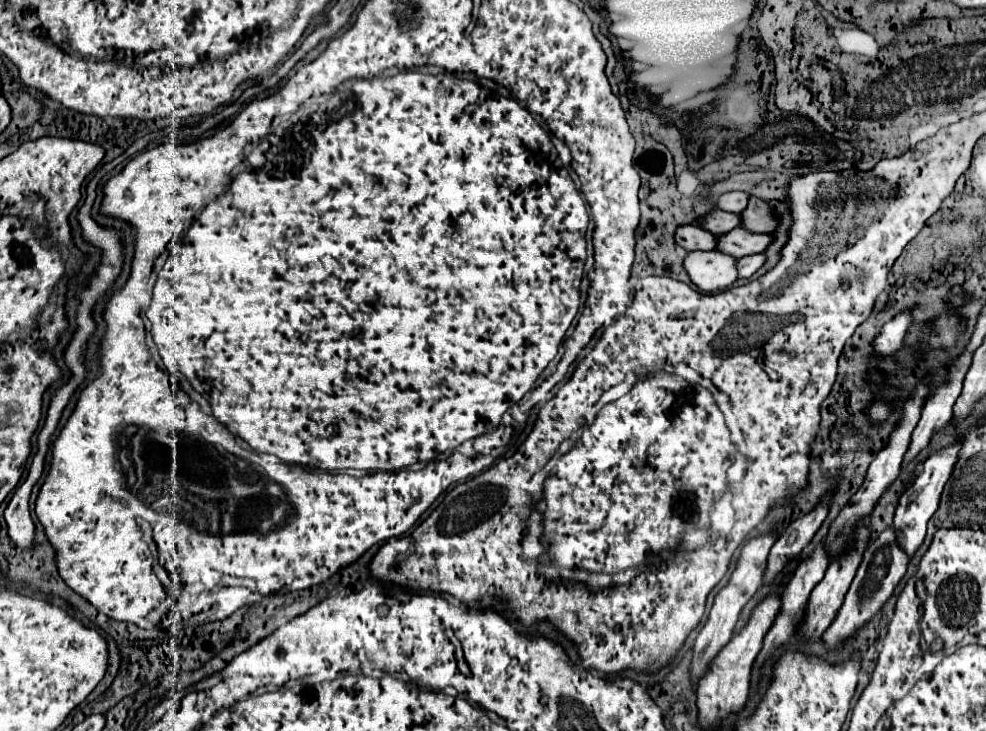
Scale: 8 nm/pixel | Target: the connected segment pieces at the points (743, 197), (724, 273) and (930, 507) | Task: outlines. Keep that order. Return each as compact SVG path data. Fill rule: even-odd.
M726 192L716 200L716 206L720 210L740 214L746 208L746 202L748 202L748 194L746 192Z
M688 252L684 268L690 280L704 292L718 292L732 286L738 278L736 258L714 252Z
M948 448L948 450L942 450L942 452L934 454L934 456L930 456L924 462L924 472L900 496L900 504L898 504L896 516L894 516L894 532L896 532L898 546L906 552L906 556L914 556L916 550L922 546L924 536L926 536L926 524L932 518L932 514L936 512L936 508L938 508L942 488L944 488L944 484L946 484L946 480L950 476L954 464L956 464L956 458L958 458L958 448Z

